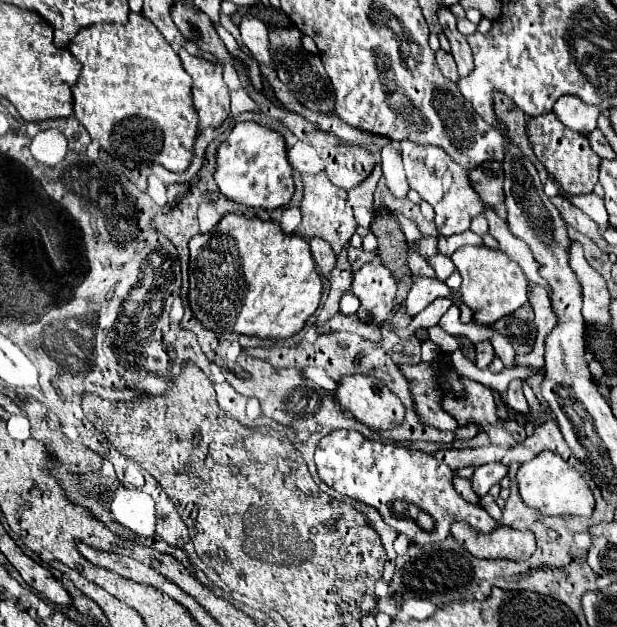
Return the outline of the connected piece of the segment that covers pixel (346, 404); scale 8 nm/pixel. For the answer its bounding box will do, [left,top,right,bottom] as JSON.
[335,374,405,430]

